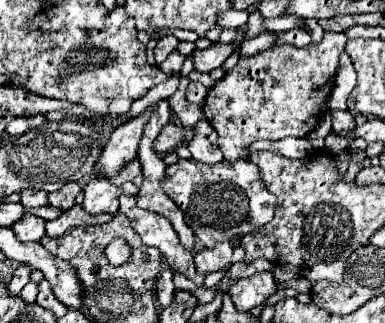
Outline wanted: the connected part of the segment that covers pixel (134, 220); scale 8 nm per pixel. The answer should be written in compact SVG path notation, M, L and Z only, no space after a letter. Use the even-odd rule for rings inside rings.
M121 195L119 201L121 201L119 211L127 215L127 219L131 221L131 227L141 235L143 243L157 247L167 257L169 265L173 265L179 273L191 279L197 287L203 287L205 277L197 275L193 267L193 255L181 247L171 223L153 211L145 211L137 207L133 195Z

